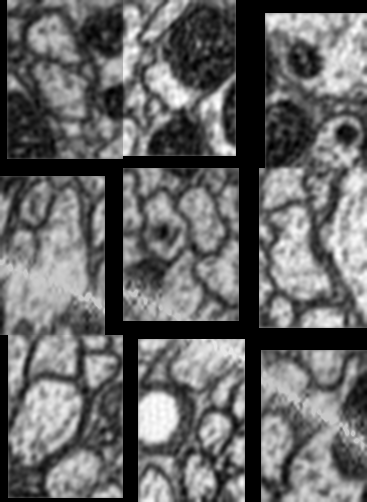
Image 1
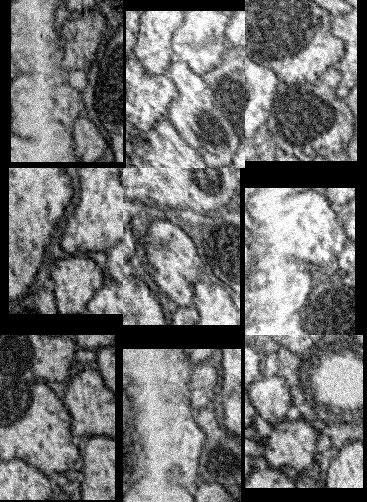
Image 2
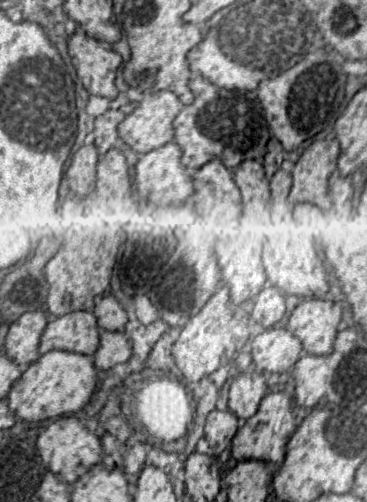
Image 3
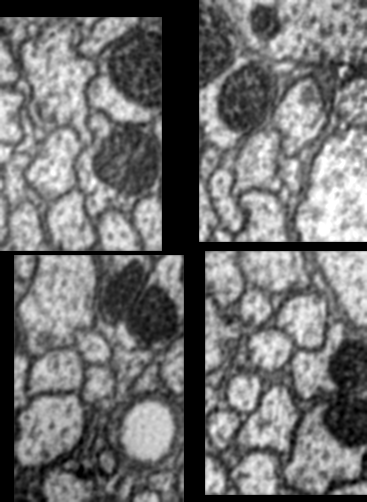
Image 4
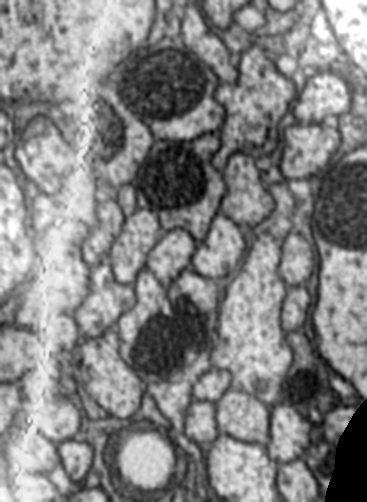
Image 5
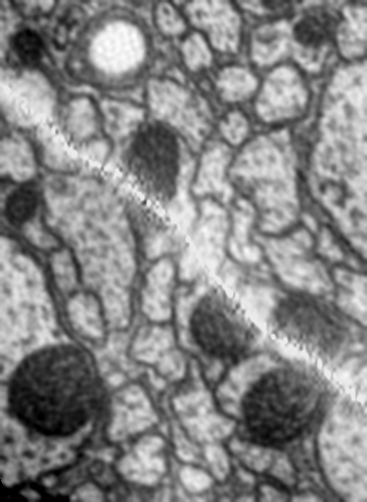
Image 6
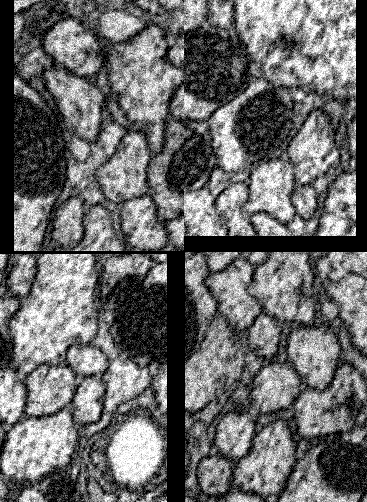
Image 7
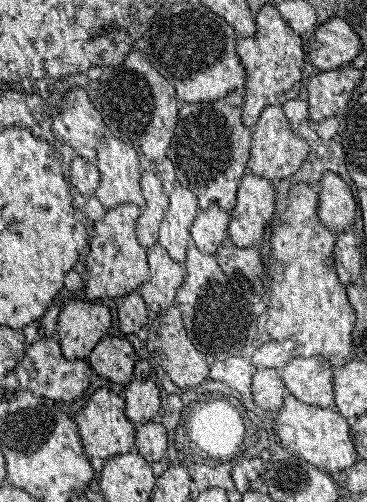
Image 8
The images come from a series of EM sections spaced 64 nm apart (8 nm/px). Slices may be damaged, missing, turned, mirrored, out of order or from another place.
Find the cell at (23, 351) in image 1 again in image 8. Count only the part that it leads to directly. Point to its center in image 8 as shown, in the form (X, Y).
(358, 389)

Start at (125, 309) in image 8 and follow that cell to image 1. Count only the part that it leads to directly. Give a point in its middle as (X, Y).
(281, 314)

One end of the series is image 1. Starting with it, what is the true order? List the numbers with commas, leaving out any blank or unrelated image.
1, 2, 3, 4, 5, 6, 7, 8

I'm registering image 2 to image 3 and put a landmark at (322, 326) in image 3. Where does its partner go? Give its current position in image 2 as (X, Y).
(66, 287)

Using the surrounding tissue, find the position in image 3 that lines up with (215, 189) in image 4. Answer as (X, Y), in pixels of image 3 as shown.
(276, 189)

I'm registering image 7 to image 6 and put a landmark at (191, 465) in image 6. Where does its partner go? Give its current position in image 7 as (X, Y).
(117, 39)

